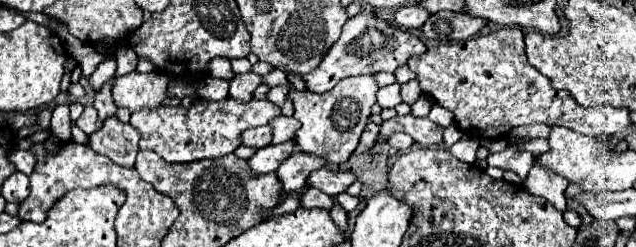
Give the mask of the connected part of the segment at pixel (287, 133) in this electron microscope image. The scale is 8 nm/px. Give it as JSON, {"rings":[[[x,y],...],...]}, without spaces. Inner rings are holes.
{"rings":[[[283,115],[273,119],[269,125],[273,127],[273,143],[293,141],[293,135],[301,127],[301,123],[295,117],[283,117]]]}

